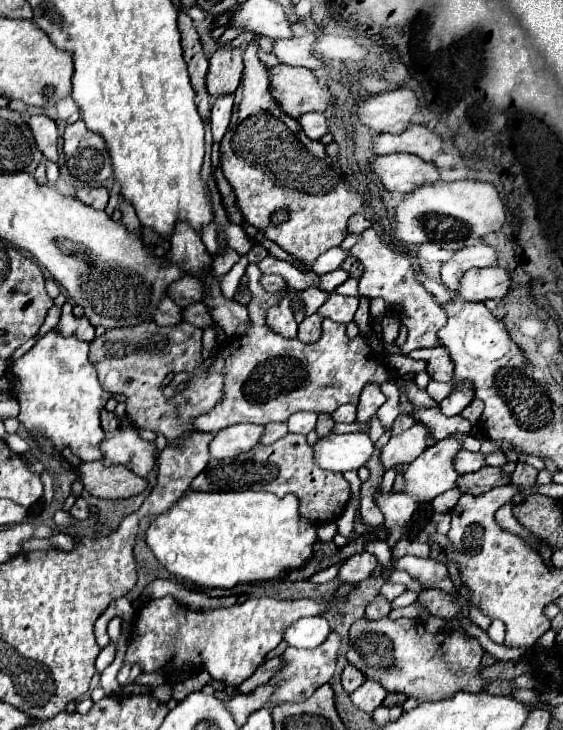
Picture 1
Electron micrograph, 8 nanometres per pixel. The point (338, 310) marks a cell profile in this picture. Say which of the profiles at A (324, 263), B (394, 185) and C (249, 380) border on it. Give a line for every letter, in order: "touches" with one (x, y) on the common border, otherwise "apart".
A: apart
B: apart
C: touches (335, 321)

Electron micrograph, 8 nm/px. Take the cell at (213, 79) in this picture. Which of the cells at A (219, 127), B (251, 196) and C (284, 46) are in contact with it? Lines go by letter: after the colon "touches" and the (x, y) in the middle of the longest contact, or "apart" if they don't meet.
A: touches (226, 93)
B: touches (242, 69)
C: apart

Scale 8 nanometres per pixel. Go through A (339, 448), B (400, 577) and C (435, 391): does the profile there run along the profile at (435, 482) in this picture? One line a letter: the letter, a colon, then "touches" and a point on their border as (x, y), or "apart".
A: apart
B: apart
C: apart

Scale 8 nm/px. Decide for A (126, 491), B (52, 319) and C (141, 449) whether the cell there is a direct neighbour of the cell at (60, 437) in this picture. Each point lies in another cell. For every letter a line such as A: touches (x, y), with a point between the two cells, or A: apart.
A: touches (92, 460)
B: touches (46, 331)
C: touches (99, 448)

